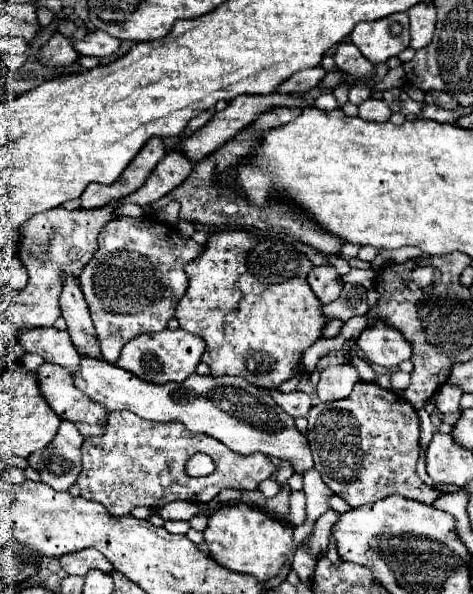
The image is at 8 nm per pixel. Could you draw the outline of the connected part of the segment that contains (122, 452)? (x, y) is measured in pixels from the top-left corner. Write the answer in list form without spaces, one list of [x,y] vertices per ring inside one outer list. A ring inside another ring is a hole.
[[[112,412],[102,436],[86,438],[82,444],[82,472],[76,484],[86,500],[104,504],[114,516],[126,516],[136,506],[162,508],[172,500],[212,502],[226,488],[256,490],[258,484],[270,478],[276,466],[266,454],[242,456],[206,434],[194,434],[178,422],[158,424],[142,420],[132,412]],[[194,454],[208,454],[216,462],[214,474],[194,478],[186,472],[186,462]]]

